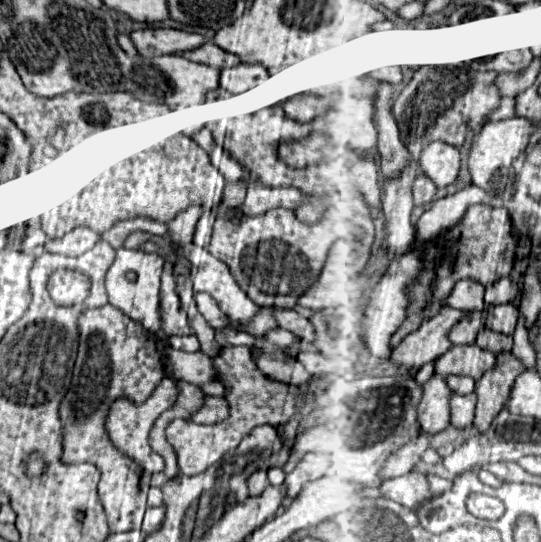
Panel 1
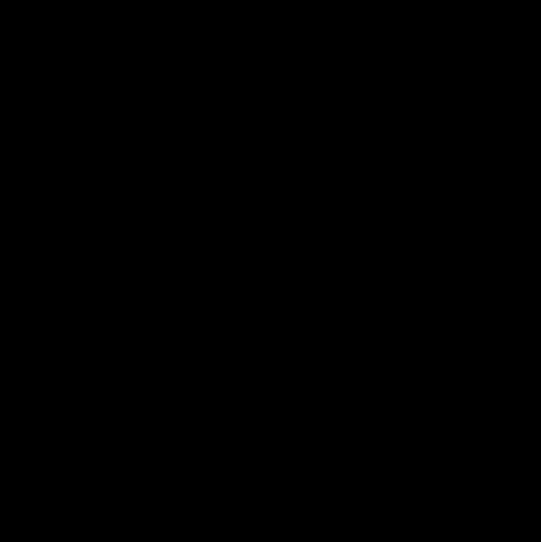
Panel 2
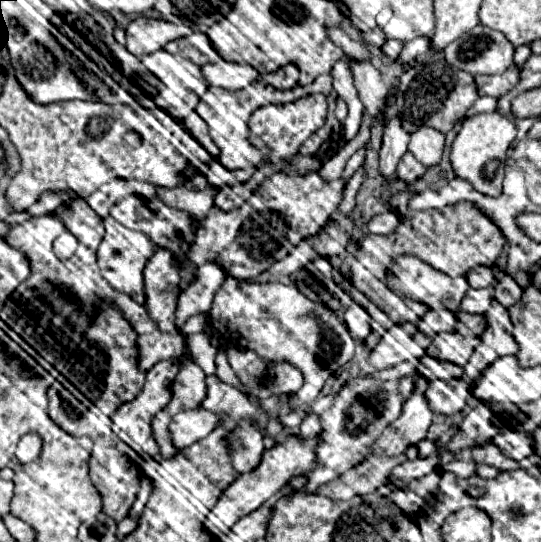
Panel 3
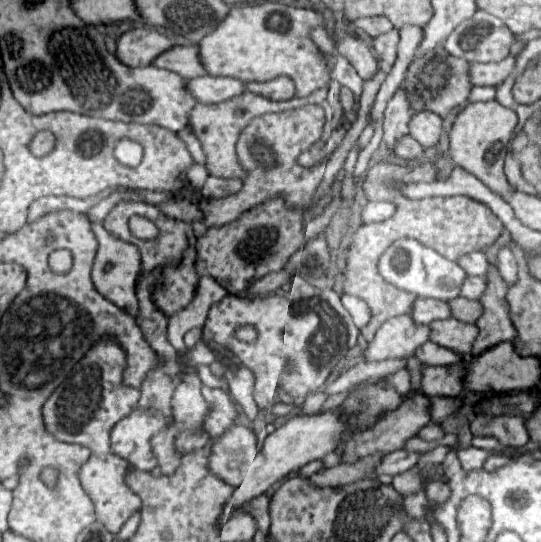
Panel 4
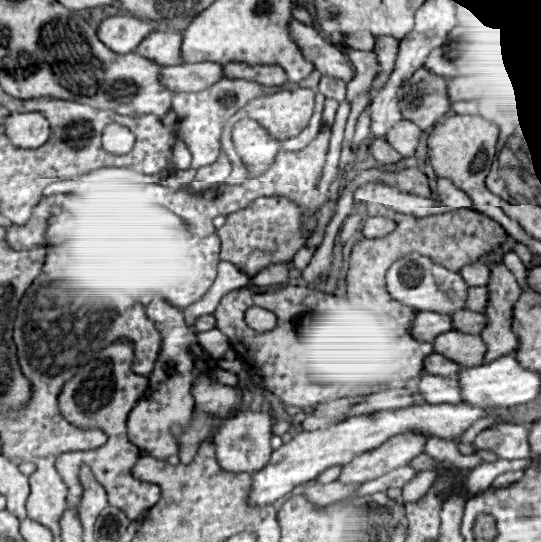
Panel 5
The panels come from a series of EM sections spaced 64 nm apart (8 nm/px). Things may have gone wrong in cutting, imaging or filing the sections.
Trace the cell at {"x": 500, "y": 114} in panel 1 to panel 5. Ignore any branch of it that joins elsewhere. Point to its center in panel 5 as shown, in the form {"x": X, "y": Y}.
{"x": 463, "y": 108}

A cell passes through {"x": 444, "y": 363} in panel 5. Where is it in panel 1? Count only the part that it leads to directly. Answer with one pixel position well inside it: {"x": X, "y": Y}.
{"x": 459, "y": 385}

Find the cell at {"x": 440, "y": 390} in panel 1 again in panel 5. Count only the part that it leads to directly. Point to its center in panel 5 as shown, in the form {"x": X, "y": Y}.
{"x": 398, "y": 452}

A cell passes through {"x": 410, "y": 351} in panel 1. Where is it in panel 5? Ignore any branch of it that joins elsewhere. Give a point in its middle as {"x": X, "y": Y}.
{"x": 404, "y": 359}

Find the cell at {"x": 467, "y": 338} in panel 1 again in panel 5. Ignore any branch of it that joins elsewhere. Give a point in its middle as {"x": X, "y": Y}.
{"x": 427, "y": 327}

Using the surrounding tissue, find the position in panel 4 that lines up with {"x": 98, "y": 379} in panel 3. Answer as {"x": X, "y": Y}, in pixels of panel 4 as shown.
{"x": 95, "y": 392}

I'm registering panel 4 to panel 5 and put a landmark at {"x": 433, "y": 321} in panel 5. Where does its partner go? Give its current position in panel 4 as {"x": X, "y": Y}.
{"x": 423, "y": 308}

